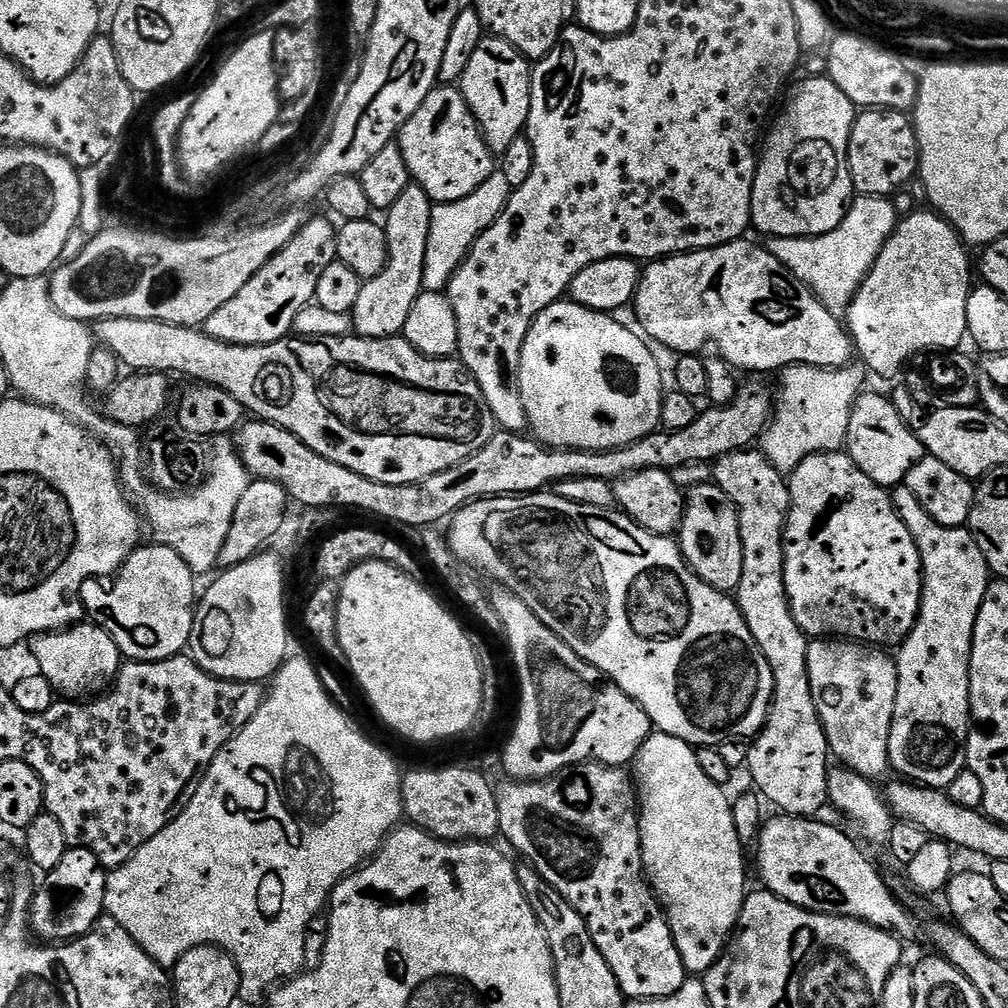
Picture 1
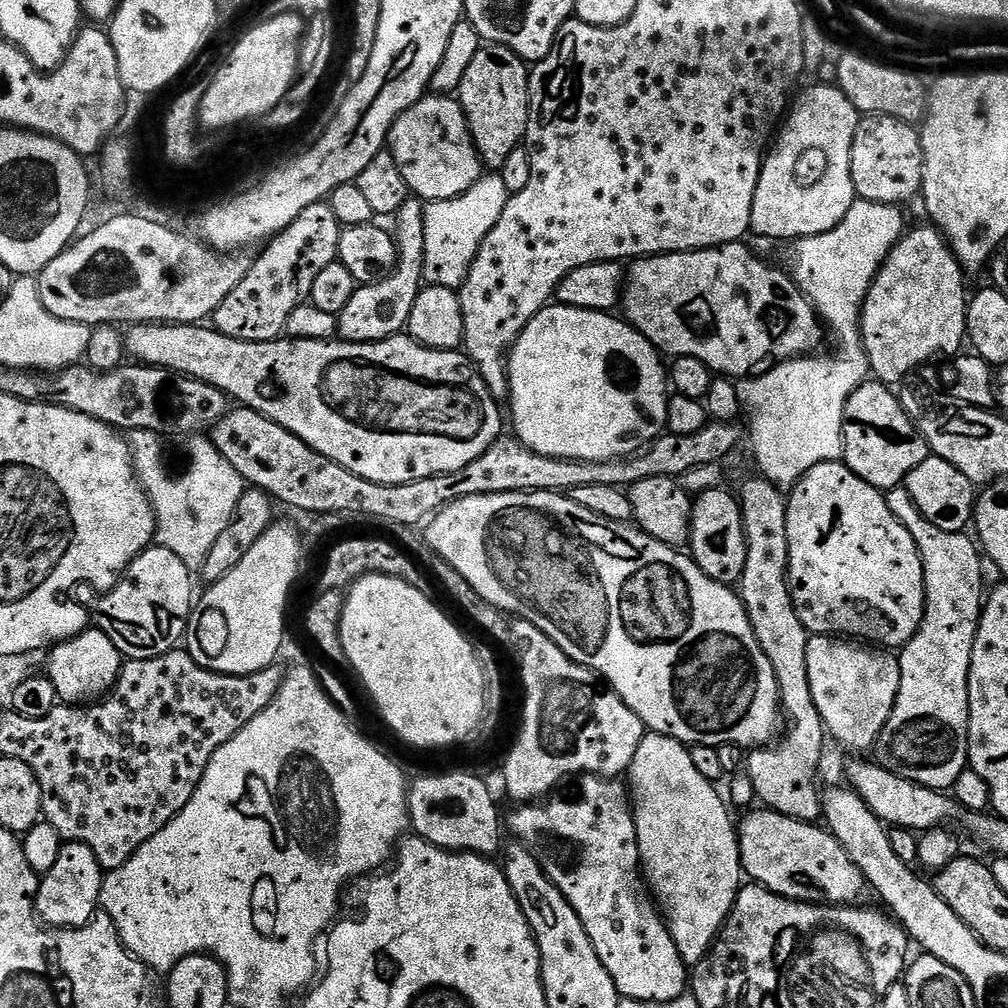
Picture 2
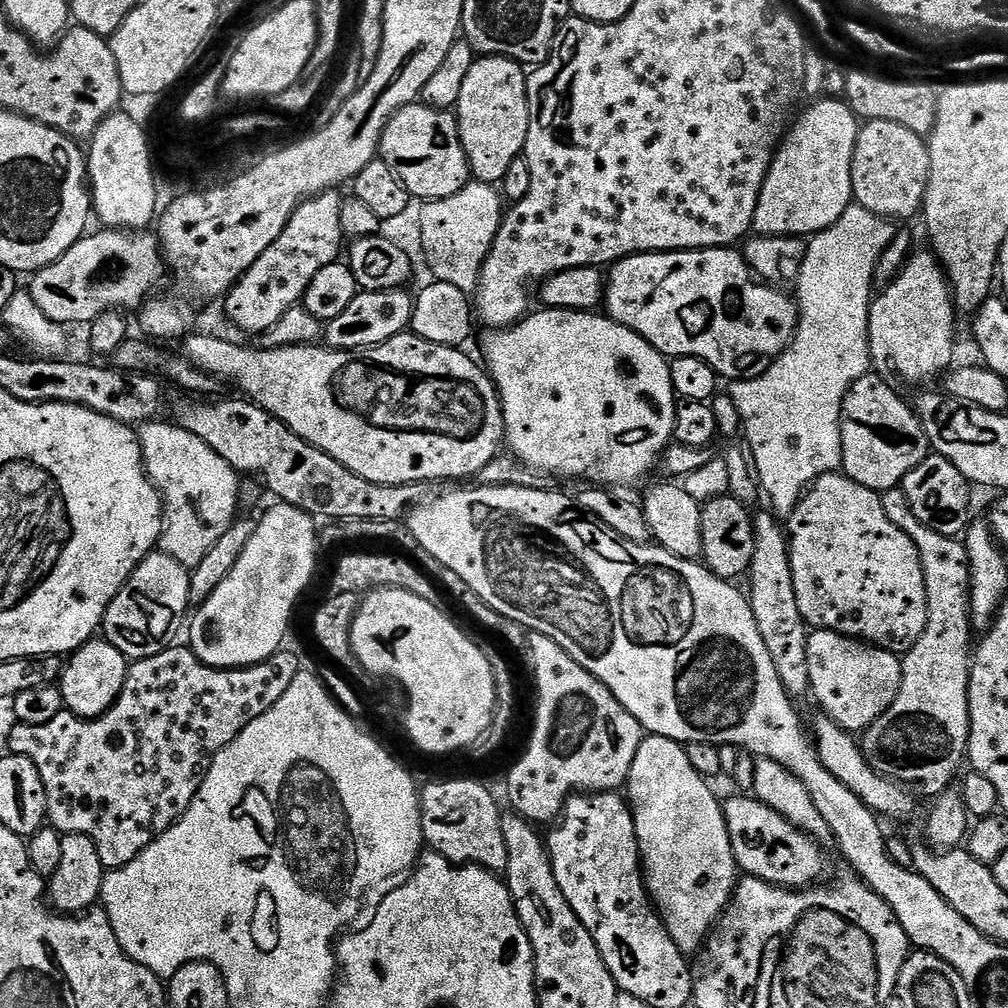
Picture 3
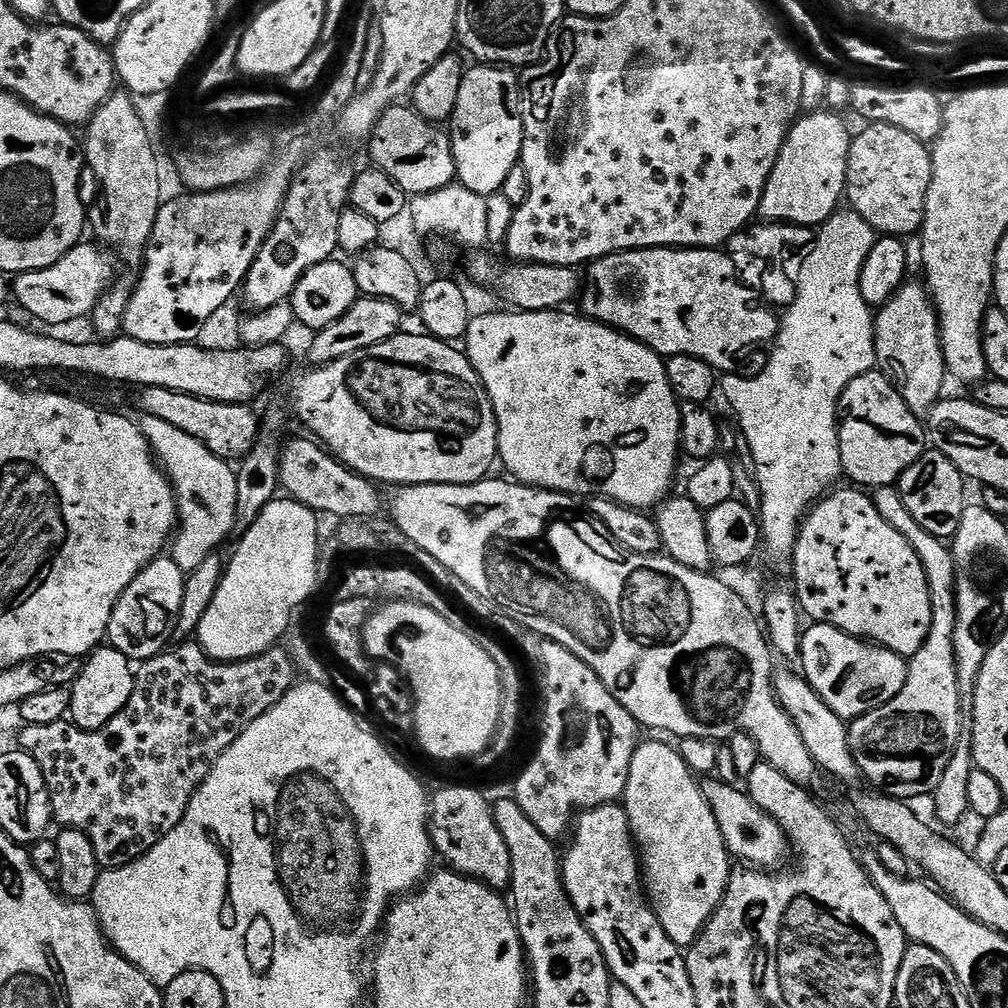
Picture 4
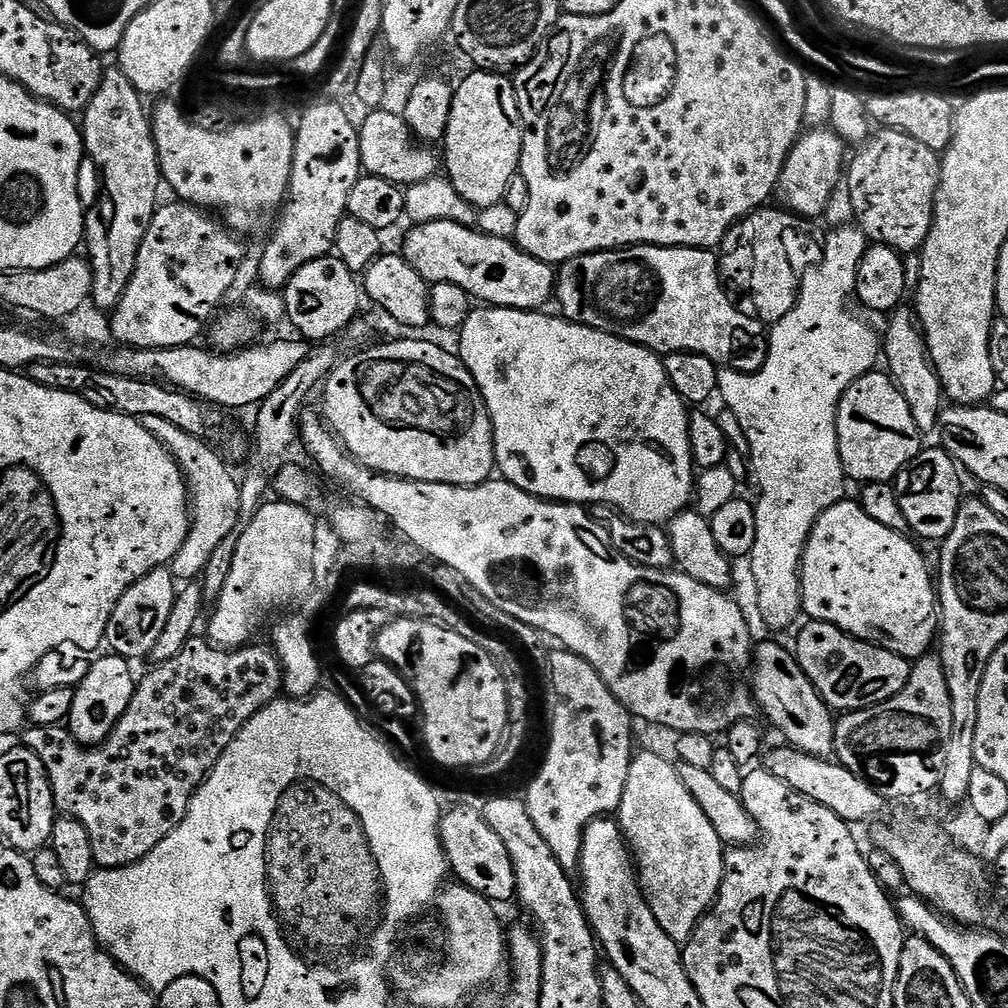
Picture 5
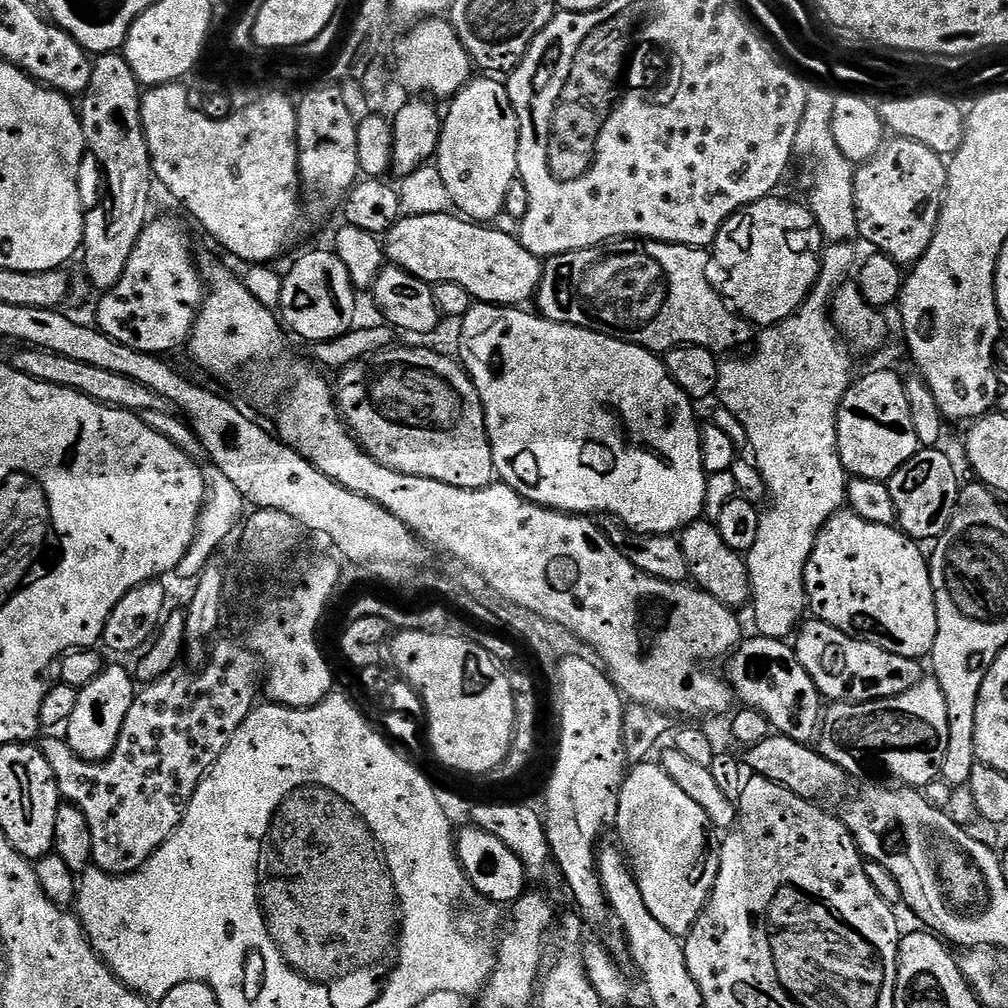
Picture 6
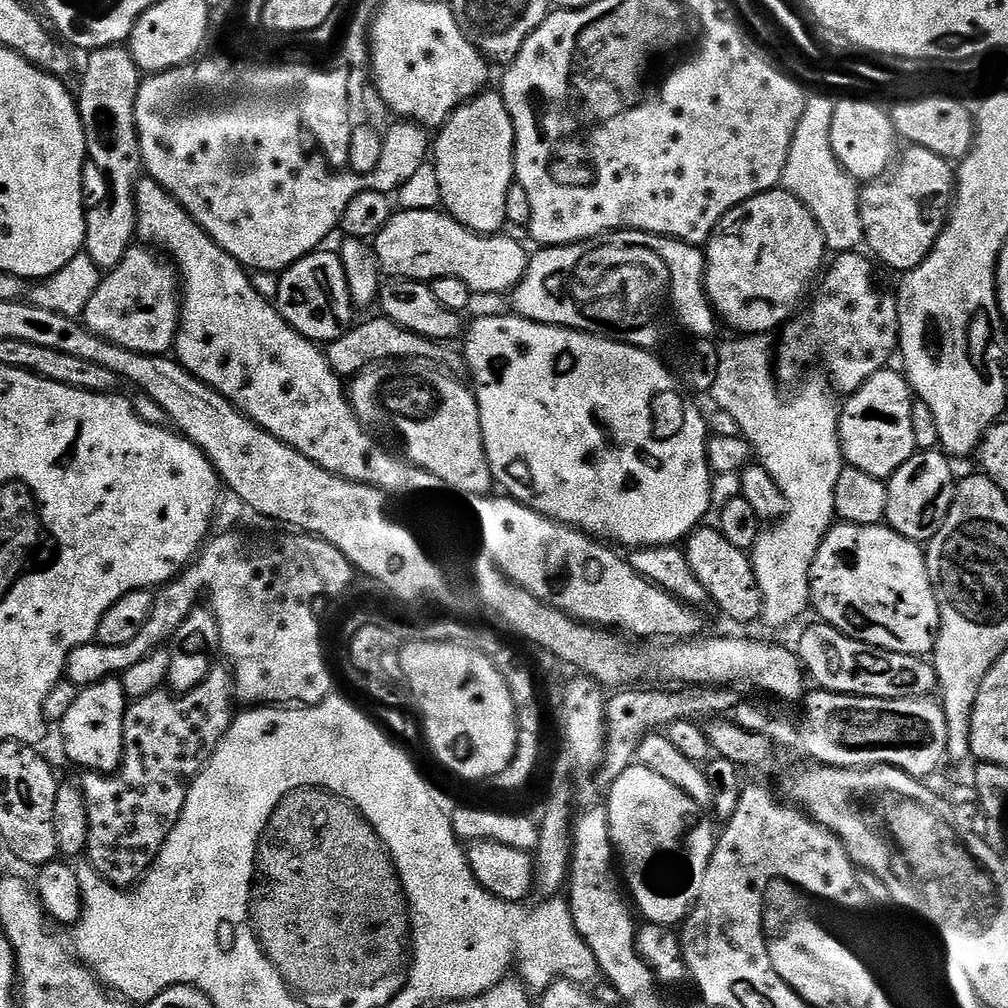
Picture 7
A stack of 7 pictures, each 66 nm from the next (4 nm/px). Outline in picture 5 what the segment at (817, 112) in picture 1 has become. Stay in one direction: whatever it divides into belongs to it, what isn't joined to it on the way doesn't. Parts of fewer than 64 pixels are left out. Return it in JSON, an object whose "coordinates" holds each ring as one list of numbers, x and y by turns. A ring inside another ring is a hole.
{"coordinates":[[821,126,815,130,808,130,801,135,795,146,790,150,790,154,784,163,784,169,780,175,778,185,778,200,787,211,794,212,798,216,805,218,823,217,828,211,828,204,831,196,837,190,838,183,841,181,842,173,846,168,846,156,844,160,845,141,841,140,837,132,829,130,827,127]]}

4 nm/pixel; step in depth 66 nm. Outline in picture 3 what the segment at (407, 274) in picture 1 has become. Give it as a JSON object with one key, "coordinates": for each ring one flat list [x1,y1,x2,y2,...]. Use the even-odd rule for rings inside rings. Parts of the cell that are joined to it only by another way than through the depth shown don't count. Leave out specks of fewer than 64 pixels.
{"coordinates":[[395,288,385,292,357,291,356,297,338,314,338,318,327,321,322,328,322,340,327,347,334,350,358,350,373,348,399,332,405,331,412,323,413,293,404,288]]}

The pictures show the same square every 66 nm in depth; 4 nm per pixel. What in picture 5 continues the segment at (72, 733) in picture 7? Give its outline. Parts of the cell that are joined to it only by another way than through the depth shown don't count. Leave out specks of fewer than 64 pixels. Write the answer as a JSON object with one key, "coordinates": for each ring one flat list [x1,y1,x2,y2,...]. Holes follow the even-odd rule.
{"coordinates":[[115,654,107,655,89,667,86,678,74,689,74,706,68,715,66,727,80,744,101,744,112,733,122,714,126,714,138,683,137,677,132,677,133,665,129,661]]}

